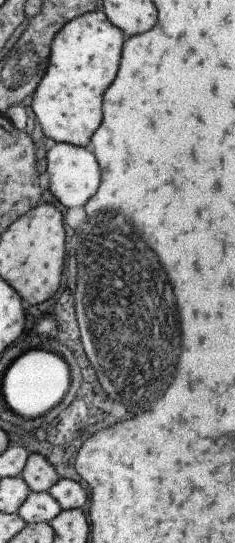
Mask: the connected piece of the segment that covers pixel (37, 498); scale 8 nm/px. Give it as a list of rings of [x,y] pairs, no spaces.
[[[47,491],[29,492],[25,501],[18,507],[17,515],[25,523],[47,523],[61,508]]]

